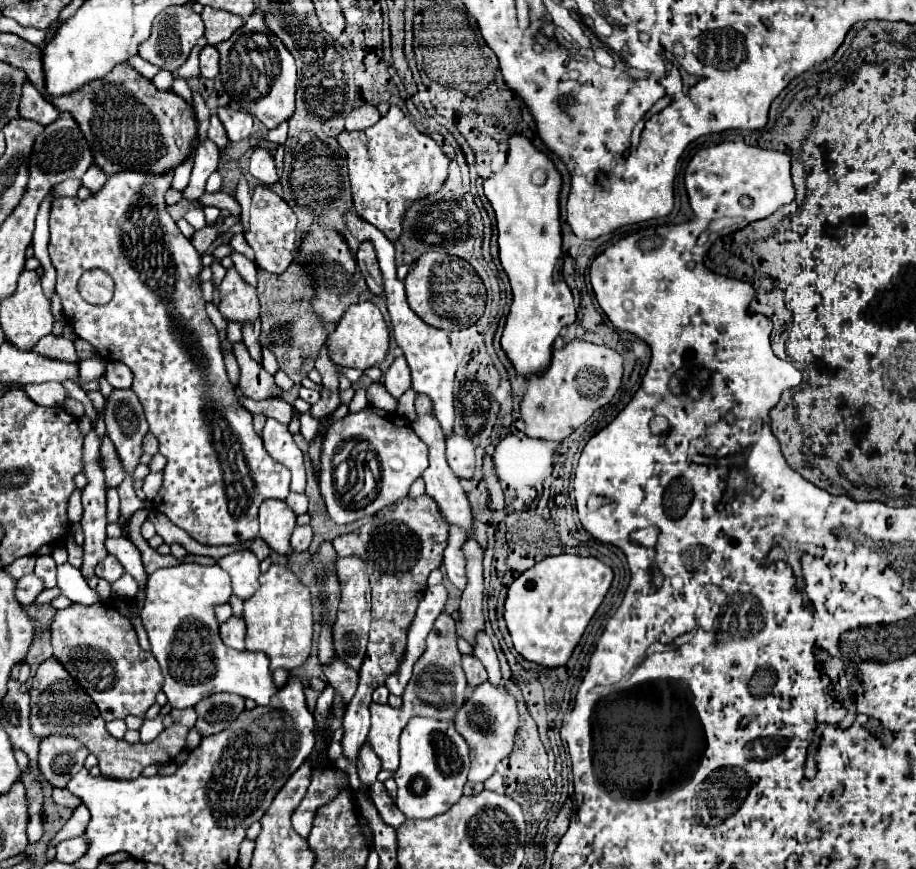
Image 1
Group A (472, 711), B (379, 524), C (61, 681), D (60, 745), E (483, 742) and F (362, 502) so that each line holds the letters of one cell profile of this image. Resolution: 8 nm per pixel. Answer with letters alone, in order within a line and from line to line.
A E
B
C
D
F

